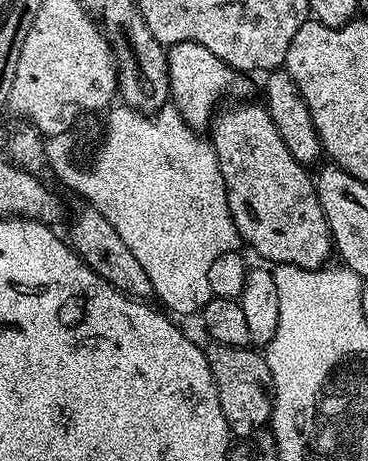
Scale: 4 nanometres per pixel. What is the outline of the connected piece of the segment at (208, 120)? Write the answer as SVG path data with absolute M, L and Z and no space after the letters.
M173 43L168 52L168 89L171 106L182 113L184 123L193 129L207 128L213 122L212 110L223 95L240 91L244 87L245 76L236 72L224 59L214 57L206 45L197 43Z

